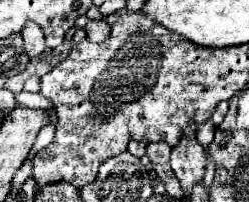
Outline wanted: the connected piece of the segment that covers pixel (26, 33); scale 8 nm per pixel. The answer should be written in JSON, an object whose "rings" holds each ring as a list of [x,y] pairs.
{"rings":[[[29,23],[25,25],[25,29],[21,31],[23,35],[23,47],[25,47],[25,53],[29,55],[29,59],[37,57],[43,53],[45,49],[45,43],[43,43],[43,33],[41,29],[35,25],[35,23]]]}

